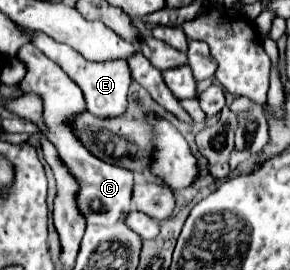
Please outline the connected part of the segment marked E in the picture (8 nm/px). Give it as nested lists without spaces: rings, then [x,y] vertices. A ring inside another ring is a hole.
[[[33,32],[33,44],[45,54],[49,56],[53,62],[57,62],[65,74],[69,74],[69,78],[73,78],[73,82],[77,82],[77,86],[81,86],[85,102],[87,102],[87,110],[95,116],[101,118],[109,118],[109,116],[121,116],[127,108],[127,90],[131,84],[131,72],[125,60],[105,60],[105,62],[91,62],[87,58],[83,58],[81,54],[77,54],[77,50],[55,42],[53,38],[41,34],[41,32]]]

